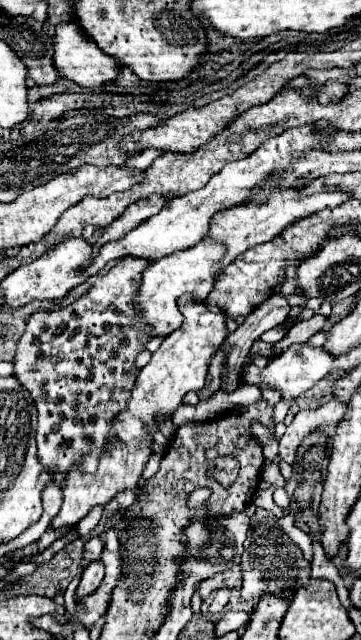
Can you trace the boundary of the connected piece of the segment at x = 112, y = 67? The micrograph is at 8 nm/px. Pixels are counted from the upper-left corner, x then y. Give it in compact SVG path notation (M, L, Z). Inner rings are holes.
M74 21L60 23L56 27L54 39L52 39L52 47L54 47L52 61L54 61L54 67L58 69L60 77L70 79L70 81L74 81L80 87L94 89L94 87L100 87L100 85L104 85L108 81L114 81L116 75L118 75L118 61L114 57L102 53L96 47L96 43L84 33L84 29L78 23L74 23Z

